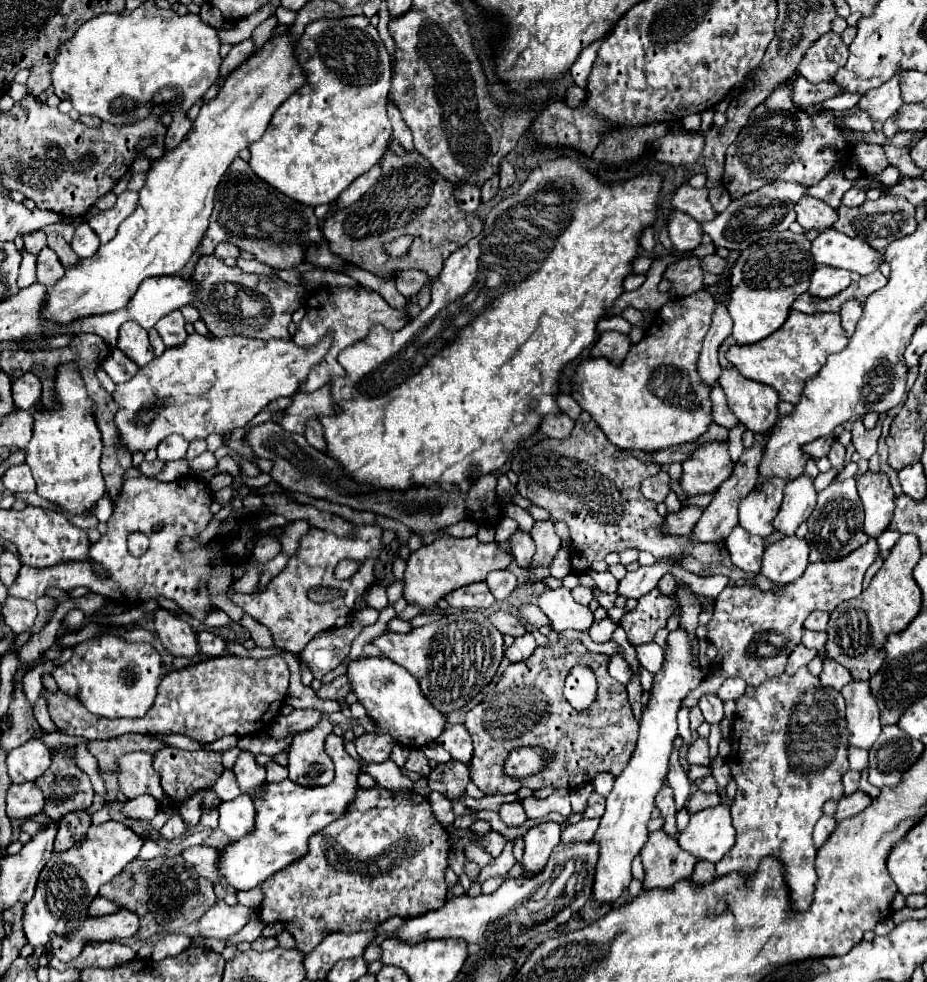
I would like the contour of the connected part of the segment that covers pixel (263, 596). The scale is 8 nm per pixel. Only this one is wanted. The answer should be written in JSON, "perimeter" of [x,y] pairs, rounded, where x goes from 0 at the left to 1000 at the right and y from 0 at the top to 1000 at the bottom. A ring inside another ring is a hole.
{"perimeter":[[[394,535],[383,537],[383,543],[385,547],[381,549],[368,549],[359,543],[335,537],[333,543],[325,549],[320,563],[312,569],[310,577],[290,594],[288,602],[251,606],[249,612],[256,614],[275,632],[286,636],[292,643],[294,655],[299,659],[323,667],[342,645],[361,638],[361,632],[366,628],[374,628],[383,616],[383,608],[387,608],[402,592],[402,577],[411,561],[413,539]],[[368,569],[389,571],[389,579],[374,592],[364,592],[359,586],[359,579]]]}

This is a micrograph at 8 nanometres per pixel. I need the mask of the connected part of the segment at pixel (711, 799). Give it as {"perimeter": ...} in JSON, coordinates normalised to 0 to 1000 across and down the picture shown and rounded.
{"perimeter":[[[750,805],[745,812],[743,812],[743,818],[741,818],[741,828],[743,830],[748,830],[748,828],[752,828],[752,826],[758,826],[758,824],[763,824],[763,822],[767,822],[767,820],[776,820],[778,818],[778,814],[776,814],[776,810],[773,808],[754,808],[754,805]]]}

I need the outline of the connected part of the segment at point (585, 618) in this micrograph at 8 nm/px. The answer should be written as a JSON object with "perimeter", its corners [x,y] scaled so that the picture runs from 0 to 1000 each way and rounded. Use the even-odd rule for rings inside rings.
{"perimeter":[[[609,598],[588,600],[588,604],[581,608],[581,618],[590,626],[594,641],[601,645],[609,641],[635,643],[640,634],[640,624],[635,622],[635,618],[625,616],[616,608],[616,602]]]}

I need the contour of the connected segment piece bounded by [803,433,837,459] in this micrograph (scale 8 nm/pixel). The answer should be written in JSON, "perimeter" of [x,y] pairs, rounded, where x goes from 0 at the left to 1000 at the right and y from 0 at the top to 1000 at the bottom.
{"perimeter":[[[890,443],[890,445],[883,445],[881,449],[877,449],[877,451],[873,451],[873,453],[868,453],[866,457],[868,457],[868,461],[873,461],[877,467],[883,467],[883,465],[892,465],[892,461],[894,461],[894,457],[896,457],[896,453],[901,451],[901,447],[903,447],[903,443]]]}

